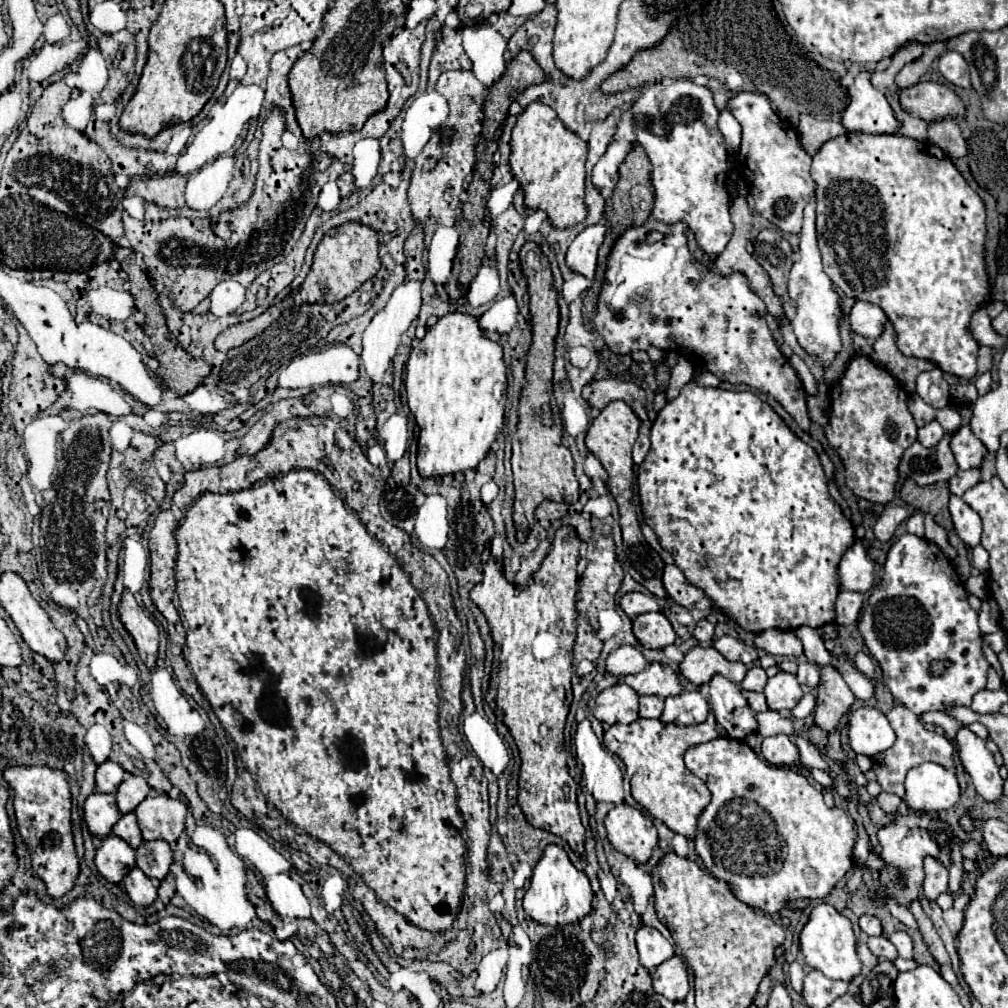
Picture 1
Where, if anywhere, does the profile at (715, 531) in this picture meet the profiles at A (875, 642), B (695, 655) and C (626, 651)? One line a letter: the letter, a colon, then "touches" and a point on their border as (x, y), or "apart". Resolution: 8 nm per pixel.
A: apart
B: apart
C: apart

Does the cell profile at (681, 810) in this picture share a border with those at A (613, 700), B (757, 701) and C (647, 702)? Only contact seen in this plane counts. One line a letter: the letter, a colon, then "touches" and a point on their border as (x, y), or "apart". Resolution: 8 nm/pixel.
A: touches (622, 722)
B: apart
C: touches (649, 718)

